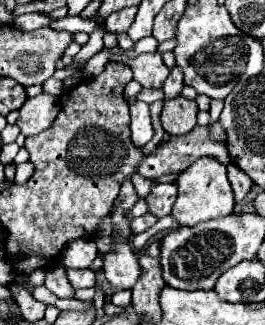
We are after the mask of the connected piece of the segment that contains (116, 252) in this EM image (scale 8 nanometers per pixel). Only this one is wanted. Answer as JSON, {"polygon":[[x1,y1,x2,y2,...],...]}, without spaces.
{"polygon":[[112,236,113,249,105,252,103,272,113,288,131,290,141,274,137,256,131,252,130,242,120,236]]}

